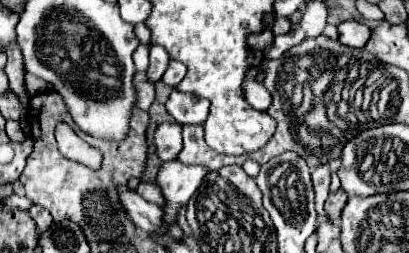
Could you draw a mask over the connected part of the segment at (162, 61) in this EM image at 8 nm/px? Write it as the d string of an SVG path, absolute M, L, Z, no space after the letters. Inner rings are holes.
M151 45L149 47L149 69L147 69L147 79L151 83L157 83L161 75L165 73L169 65L169 55L161 45Z

